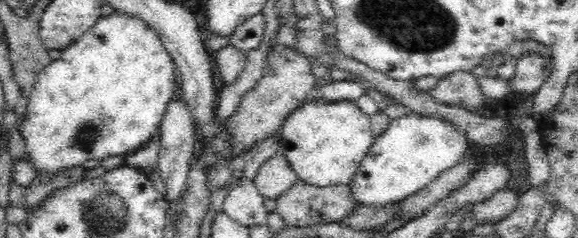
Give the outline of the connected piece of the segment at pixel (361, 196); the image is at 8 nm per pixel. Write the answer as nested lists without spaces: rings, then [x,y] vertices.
[[[410,112],[393,121],[389,129],[376,138],[346,185],[352,209],[385,209],[387,205],[398,204],[459,163],[466,148],[465,137],[434,119]]]

